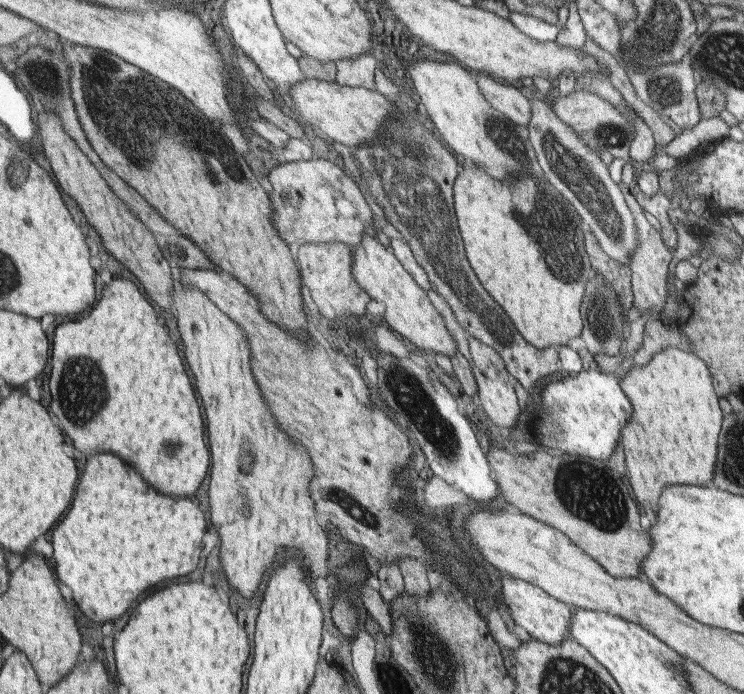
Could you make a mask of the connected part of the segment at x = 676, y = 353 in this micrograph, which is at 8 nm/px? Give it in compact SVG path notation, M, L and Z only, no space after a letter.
M669 347L651 358L649 362L638 365L636 362L627 373L623 373L620 387L632 401L630 422L622 428L621 442L624 448L626 468L632 494L642 508L652 512L658 510L656 496L661 497L668 485L684 484L709 486L716 470L718 440L723 423L719 397L714 390L714 382L706 362L698 359L690 351Z

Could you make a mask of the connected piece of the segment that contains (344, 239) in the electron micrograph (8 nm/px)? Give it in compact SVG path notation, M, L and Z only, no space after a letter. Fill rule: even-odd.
M315 157L286 162L275 166L266 180L270 181L273 188L270 199L274 204L275 228L291 246L324 242L358 246L368 224L372 224L372 212L366 210L364 194L350 176L346 176L335 163L328 160ZM354 204L364 204L364 224L356 218Z

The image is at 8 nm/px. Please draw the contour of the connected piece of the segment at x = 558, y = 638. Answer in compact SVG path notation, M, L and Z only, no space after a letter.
M508 576L508 578L502 578L502 596L504 596L502 600L510 608L515 624L522 626L532 638L552 646L558 646L569 637L574 607L556 600L542 587L530 584L529 581L520 580L518 577Z

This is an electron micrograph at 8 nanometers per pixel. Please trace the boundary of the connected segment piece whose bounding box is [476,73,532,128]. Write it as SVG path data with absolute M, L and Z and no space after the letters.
M486 73L478 74L476 82L480 92L495 109L505 113L518 126L525 128L528 126L528 122L532 118L532 103L530 103L529 93L514 85L500 84L494 77Z

